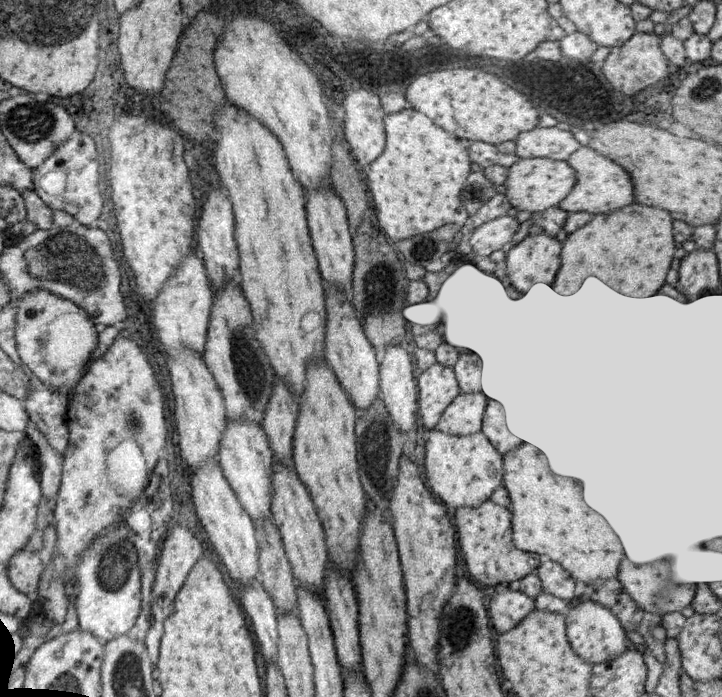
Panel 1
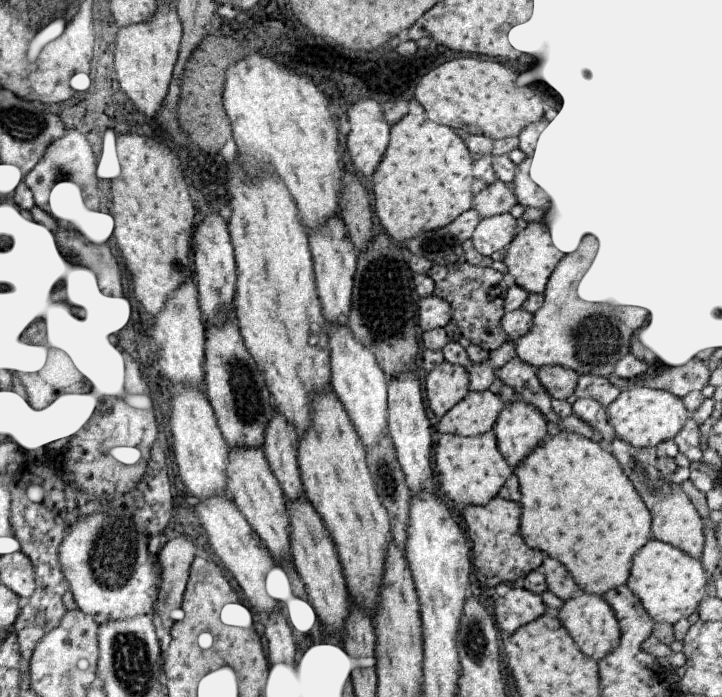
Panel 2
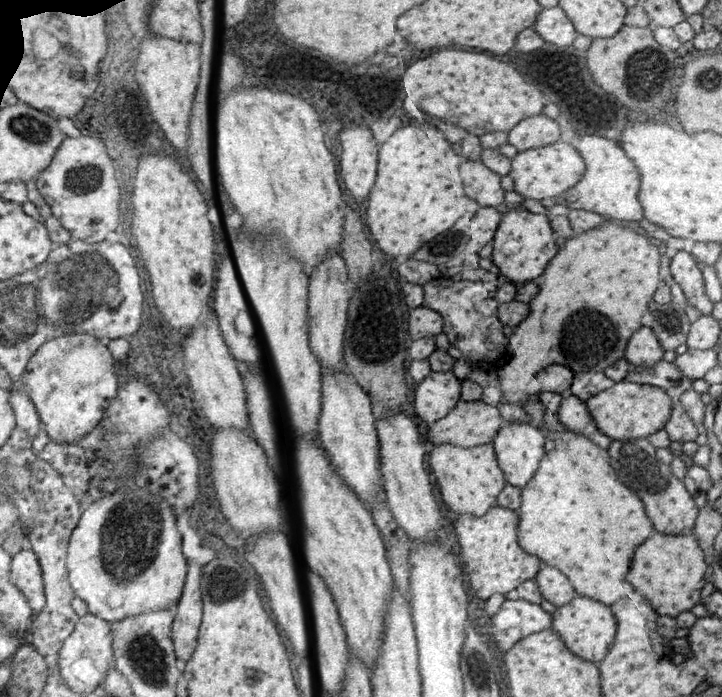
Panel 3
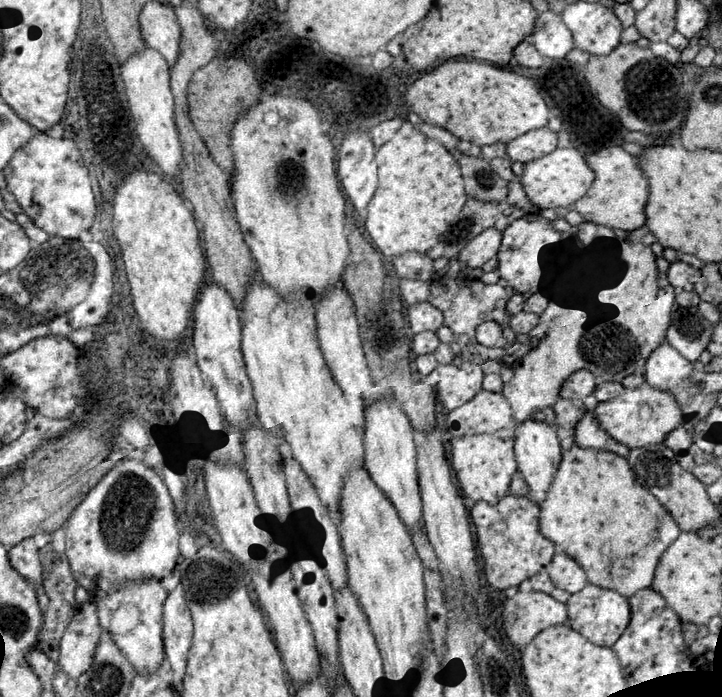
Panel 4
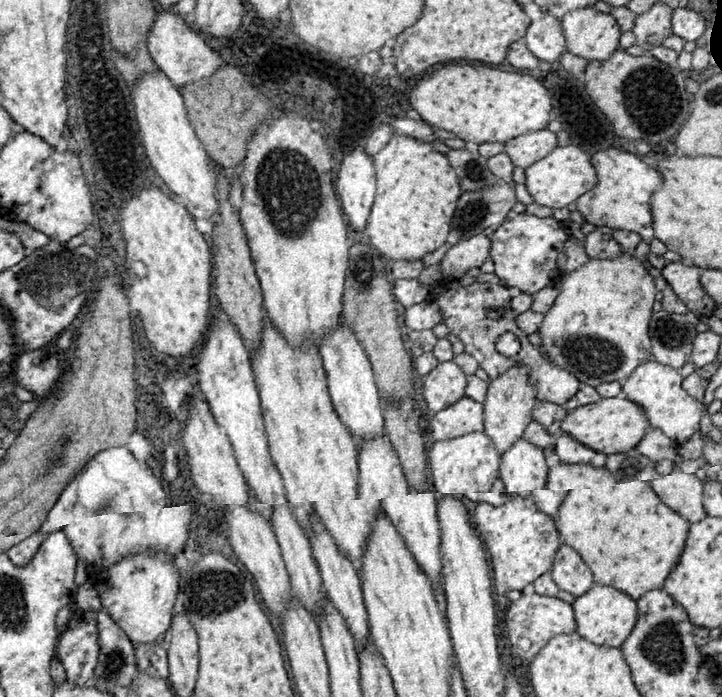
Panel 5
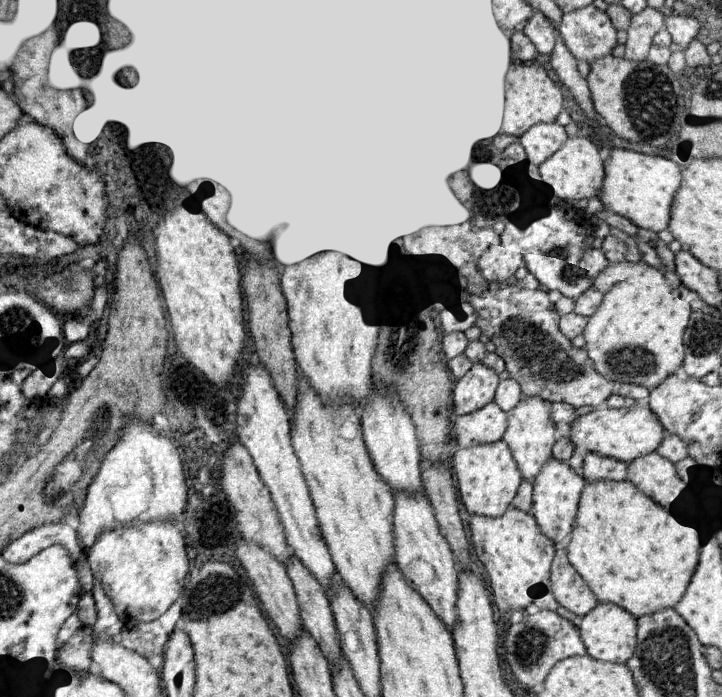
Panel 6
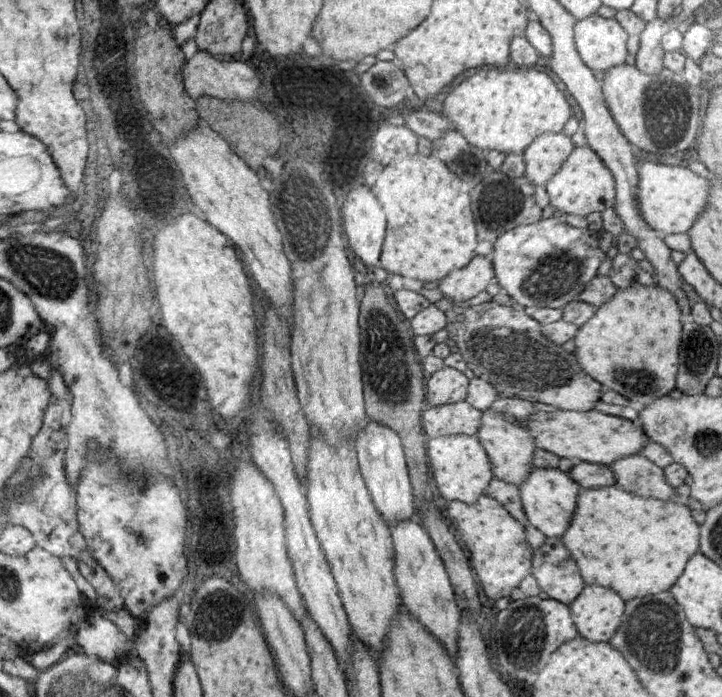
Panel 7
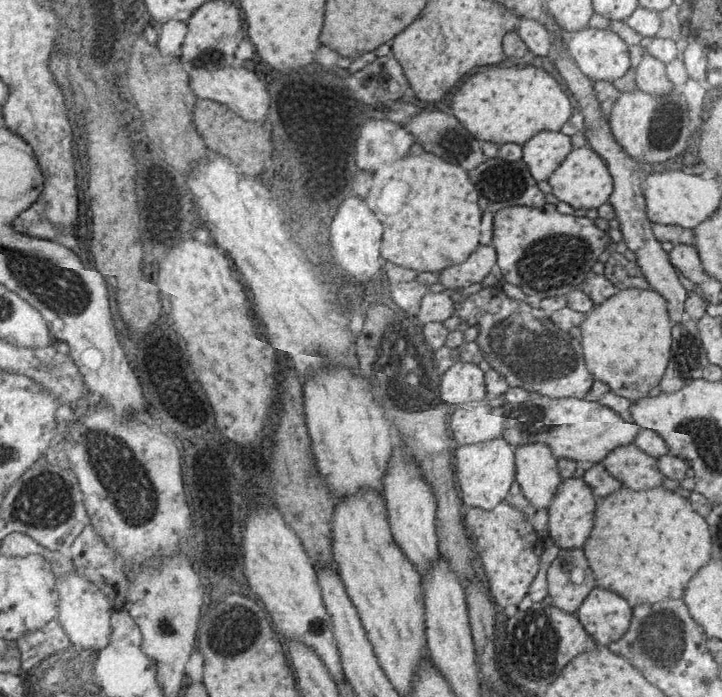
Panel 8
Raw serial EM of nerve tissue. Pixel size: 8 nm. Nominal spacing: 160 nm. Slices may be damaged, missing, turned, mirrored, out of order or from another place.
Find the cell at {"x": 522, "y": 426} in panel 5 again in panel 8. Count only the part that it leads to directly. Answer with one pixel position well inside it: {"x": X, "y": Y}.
{"x": 538, "y": 473}

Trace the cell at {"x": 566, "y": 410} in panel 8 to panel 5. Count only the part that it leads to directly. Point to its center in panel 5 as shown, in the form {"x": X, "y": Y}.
{"x": 613, "y": 426}

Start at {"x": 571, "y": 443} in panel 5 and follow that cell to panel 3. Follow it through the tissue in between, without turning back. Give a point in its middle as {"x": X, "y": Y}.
{"x": 574, "y": 414}

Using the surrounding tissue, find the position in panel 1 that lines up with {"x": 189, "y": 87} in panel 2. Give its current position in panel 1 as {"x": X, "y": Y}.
{"x": 190, "y": 78}

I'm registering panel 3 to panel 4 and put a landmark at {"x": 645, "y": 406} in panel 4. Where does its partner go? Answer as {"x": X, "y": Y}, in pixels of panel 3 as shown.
{"x": 628, "y": 402}

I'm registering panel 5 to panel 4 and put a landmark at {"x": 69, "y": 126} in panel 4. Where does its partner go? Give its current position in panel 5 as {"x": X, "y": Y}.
{"x": 66, "y": 125}

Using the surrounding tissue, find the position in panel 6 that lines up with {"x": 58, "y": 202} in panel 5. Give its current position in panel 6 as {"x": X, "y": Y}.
{"x": 83, "y": 201}

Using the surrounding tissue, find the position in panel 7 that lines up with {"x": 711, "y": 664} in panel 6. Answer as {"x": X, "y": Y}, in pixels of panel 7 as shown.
{"x": 696, "y": 642}

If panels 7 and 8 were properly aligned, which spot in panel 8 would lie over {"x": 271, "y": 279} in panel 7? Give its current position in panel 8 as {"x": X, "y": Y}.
{"x": 259, "y": 282}

